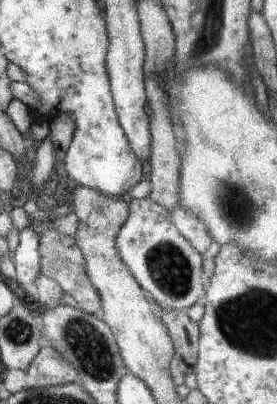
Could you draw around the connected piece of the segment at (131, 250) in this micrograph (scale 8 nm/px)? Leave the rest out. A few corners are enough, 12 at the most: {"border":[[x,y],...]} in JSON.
{"border":[[133,198],[116,244],[149,300],[182,311],[208,292],[216,240],[199,219]]}

